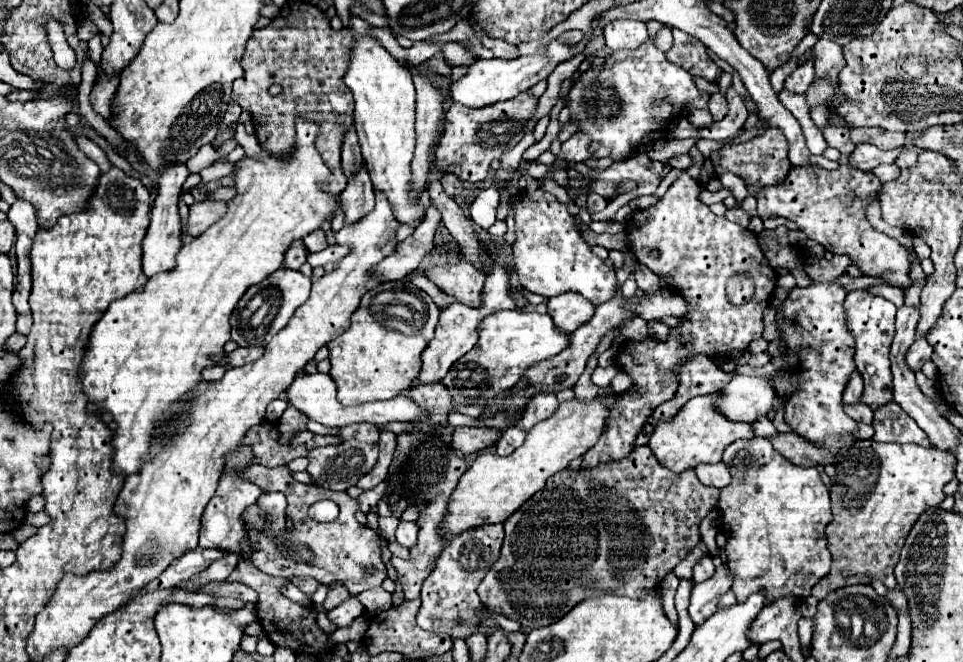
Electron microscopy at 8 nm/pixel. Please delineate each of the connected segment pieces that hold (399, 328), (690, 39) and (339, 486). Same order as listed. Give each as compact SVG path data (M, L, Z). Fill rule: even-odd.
M409 281L381 283L377 289L369 289L361 299L359 309L353 313L351 327L341 333L341 337L327 343L331 361L329 375L337 385L337 399L343 405L363 405L369 401L391 399L393 395L401 395L403 391L407 391L421 371L421 353L435 335L437 319L439 307L425 291L417 289Z
M673 29L673 47L665 53L665 57L693 77L703 77L709 83L715 83L723 75L723 69L719 69L707 55L707 47L697 37L679 29Z
M357 423L357 425L341 427L337 437L341 439L339 445L309 449L307 471L311 473L313 481L319 481L321 487L331 491L345 491L375 467L379 455L379 429L371 423Z

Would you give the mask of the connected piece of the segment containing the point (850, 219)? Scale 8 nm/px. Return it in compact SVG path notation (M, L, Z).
M819 165L791 167L787 179L773 187L763 187L757 193L757 215L769 219L771 215L785 217L809 237L821 243L831 253L845 253L853 265L865 271L865 275L885 277L895 287L909 287L909 251L899 241L875 231L865 219L865 207L873 201L873 191L881 187L881 181L873 173L865 173L851 165L841 165L835 171L827 171Z

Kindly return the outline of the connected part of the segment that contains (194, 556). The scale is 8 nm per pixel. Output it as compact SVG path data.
M197 547L197 549L181 555L181 559L175 559L171 563L171 567L165 569L165 575L161 575L161 579L155 579L153 583L149 583L149 587L145 587L145 591L175 587L177 583L181 583L181 579L189 579L189 577L201 573L205 567L209 567L217 559L223 559L227 553L229 551L223 551L223 549Z

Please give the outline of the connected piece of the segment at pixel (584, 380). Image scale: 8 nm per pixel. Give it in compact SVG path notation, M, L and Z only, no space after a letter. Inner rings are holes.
M593 353L589 357L585 370L577 383L573 386L575 397L584 401L590 401L599 394L600 388L591 381L591 375L598 366L598 356Z

